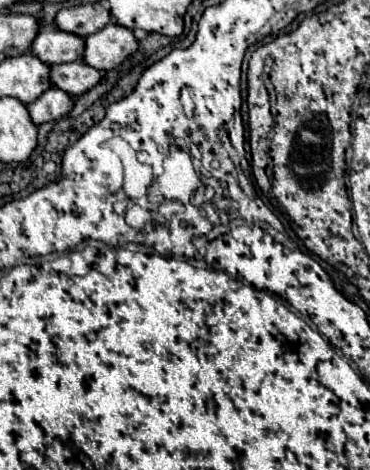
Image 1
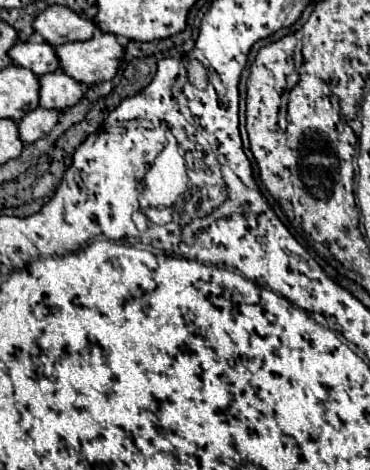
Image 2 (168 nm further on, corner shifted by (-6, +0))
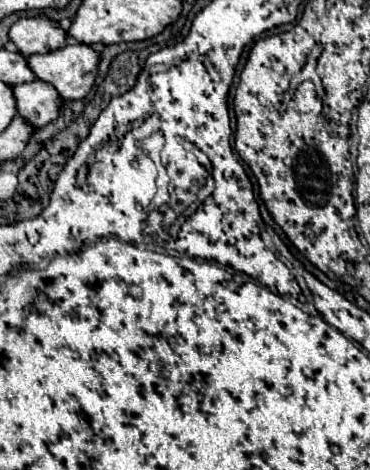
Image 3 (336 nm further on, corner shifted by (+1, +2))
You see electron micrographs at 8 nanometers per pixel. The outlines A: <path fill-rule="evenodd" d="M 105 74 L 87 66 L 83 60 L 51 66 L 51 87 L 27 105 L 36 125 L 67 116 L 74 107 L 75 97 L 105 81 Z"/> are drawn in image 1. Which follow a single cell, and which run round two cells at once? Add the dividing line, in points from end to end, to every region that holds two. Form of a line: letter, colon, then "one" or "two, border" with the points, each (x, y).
A: two, border (51, 86), (57, 86), (74, 97)

